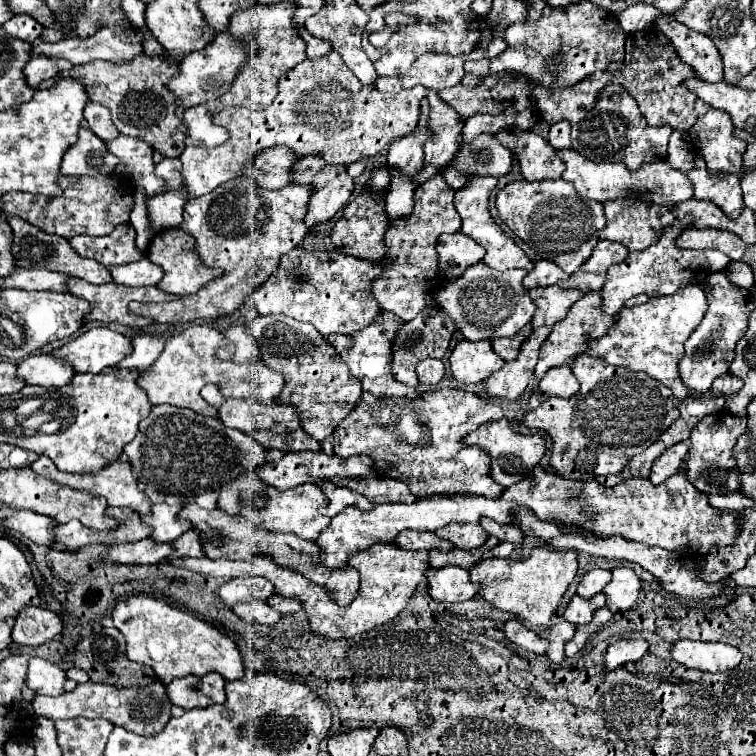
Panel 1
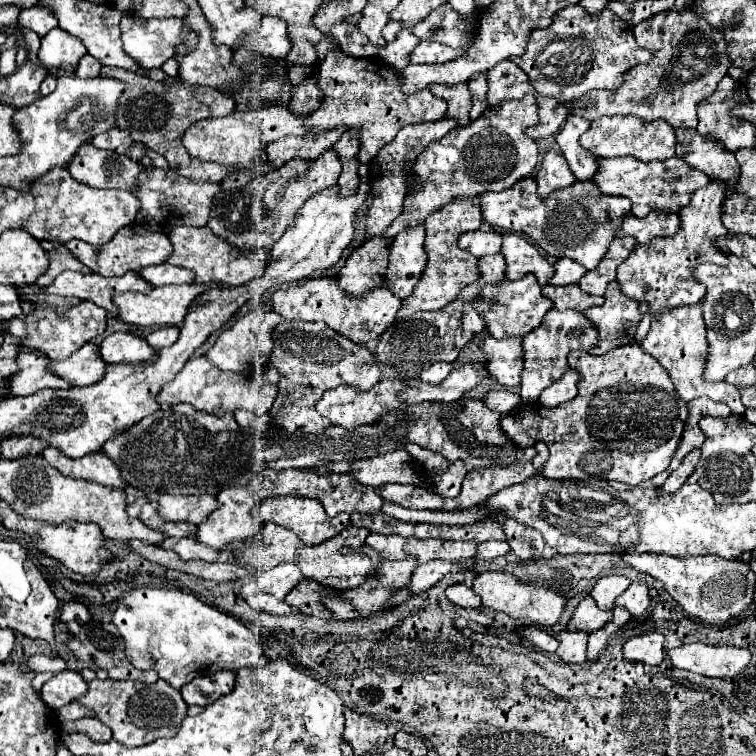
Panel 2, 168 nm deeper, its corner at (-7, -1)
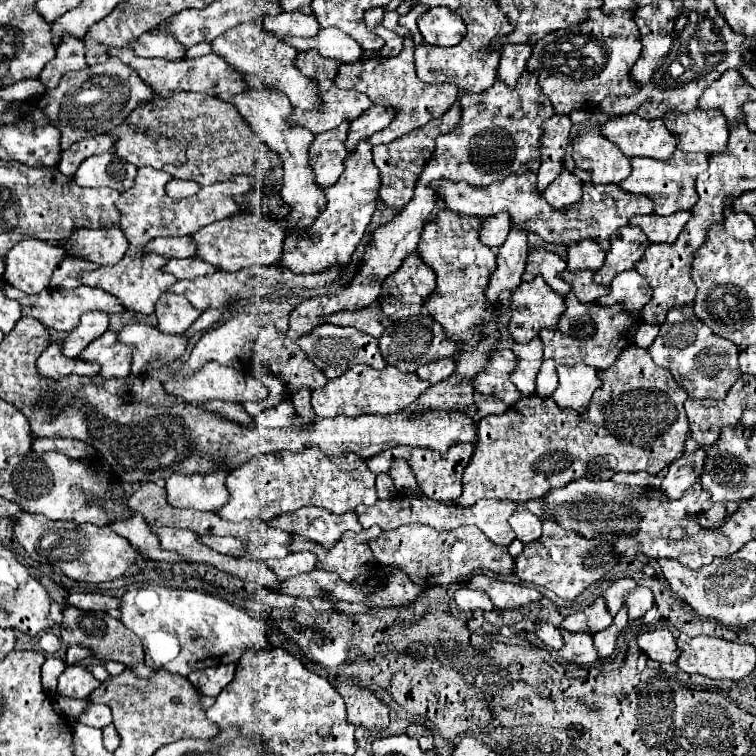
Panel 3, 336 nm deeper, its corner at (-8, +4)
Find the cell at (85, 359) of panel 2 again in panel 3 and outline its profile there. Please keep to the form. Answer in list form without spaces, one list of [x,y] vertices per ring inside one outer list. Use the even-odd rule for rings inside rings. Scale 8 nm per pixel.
[[[106,331],[100,339],[92,341],[92,345],[86,347],[86,351],[78,359],[100,363],[102,377],[128,377],[132,351],[134,347],[118,341],[118,335],[114,331]]]

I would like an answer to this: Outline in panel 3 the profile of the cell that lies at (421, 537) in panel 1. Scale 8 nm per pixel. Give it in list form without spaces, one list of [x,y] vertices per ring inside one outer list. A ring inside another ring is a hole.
[[[404,525],[396,531],[384,531],[370,543],[378,563],[394,565],[414,583],[434,587],[448,585],[478,569],[488,569],[496,575],[514,573],[514,559],[506,547],[494,545],[478,527],[458,527],[454,531],[436,531],[428,525]]]

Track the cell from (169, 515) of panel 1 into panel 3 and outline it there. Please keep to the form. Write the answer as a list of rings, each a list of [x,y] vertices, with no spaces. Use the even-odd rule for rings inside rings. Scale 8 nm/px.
[[[224,469],[214,473],[172,473],[166,479],[168,503],[172,507],[196,509],[196,511],[218,511],[228,501],[228,489],[224,485]]]

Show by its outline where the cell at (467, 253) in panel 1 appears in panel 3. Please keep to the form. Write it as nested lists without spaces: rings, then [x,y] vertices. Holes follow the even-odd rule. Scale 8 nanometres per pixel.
[[[500,213],[500,215],[492,215],[492,217],[484,219],[482,231],[480,231],[480,241],[492,249],[500,247],[506,241],[510,225],[512,225],[512,221],[510,221],[508,213]]]

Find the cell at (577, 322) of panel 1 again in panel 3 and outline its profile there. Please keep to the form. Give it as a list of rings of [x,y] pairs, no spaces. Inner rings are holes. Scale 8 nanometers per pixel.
[[[630,269],[630,271],[616,275],[610,283],[610,293],[600,297],[596,303],[600,303],[600,305],[624,303],[624,307],[628,307],[628,311],[640,313],[642,307],[650,301],[650,297],[652,297],[650,285],[644,281],[644,277],[638,275],[636,269]]]

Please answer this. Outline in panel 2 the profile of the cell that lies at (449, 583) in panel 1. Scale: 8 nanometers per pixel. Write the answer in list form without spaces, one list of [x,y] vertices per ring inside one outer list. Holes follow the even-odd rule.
[[[463,582],[449,586],[449,588],[445,590],[445,594],[447,594],[447,598],[449,598],[453,604],[457,604],[457,606],[461,606],[461,608],[479,608],[479,606],[481,606],[481,600],[479,600],[479,596],[473,592],[473,588],[467,586],[467,584],[463,584]]]

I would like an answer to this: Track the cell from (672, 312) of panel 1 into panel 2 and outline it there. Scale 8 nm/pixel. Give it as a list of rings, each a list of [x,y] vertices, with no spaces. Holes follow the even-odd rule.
[[[703,302],[669,308],[661,314],[657,314],[651,320],[651,328],[647,336],[639,342],[641,350],[655,356],[659,364],[667,370],[677,394],[691,402],[693,398],[707,396],[717,402],[725,402],[733,414],[743,416],[745,406],[741,404],[739,390],[727,382],[705,382],[703,380],[703,356],[707,356],[707,340],[705,340],[705,322],[703,322]]]

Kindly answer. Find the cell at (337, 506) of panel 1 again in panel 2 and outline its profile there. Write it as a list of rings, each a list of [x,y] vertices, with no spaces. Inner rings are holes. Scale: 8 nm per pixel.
[[[297,468],[263,470],[249,484],[239,486],[239,488],[227,488],[217,496],[221,508],[217,508],[203,524],[199,524],[197,542],[221,552],[227,544],[231,544],[235,540],[245,540],[245,538],[255,536],[255,532],[259,530],[261,522],[251,516],[251,508],[257,502],[261,502],[261,500],[265,500],[269,496],[279,496],[279,494],[295,494],[295,496],[319,498],[323,502],[323,508],[325,508],[329,518],[333,518],[339,512],[375,514],[375,512],[381,512],[381,506],[383,506],[383,500],[379,498],[379,494],[373,488],[367,488],[363,484],[355,484],[355,480],[351,480],[351,476],[347,476],[347,474],[331,472],[331,474],[317,476],[311,470],[297,470]]]

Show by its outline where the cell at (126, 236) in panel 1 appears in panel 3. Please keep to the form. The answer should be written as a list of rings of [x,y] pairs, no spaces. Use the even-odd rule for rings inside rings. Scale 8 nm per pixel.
[[[156,237],[144,247],[144,251],[160,253],[166,259],[194,257],[196,255],[196,243],[190,237]]]

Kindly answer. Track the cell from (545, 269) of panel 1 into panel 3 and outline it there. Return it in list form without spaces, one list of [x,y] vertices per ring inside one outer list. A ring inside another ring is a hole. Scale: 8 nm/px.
[[[584,239],[568,247],[568,269],[592,267],[594,271],[598,271],[604,265],[604,257],[606,253],[596,239]]]

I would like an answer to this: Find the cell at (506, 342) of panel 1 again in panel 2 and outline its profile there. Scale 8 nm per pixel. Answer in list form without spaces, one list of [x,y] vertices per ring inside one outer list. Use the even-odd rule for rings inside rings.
[[[547,312],[539,328],[523,336],[523,370],[521,370],[521,400],[537,402],[539,392],[547,388],[567,370],[567,354],[571,350],[585,350],[595,344],[595,330],[581,312]]]

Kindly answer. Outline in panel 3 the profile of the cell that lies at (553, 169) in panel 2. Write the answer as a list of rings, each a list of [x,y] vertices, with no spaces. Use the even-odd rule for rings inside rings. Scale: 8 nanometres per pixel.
[[[564,169],[560,173],[560,177],[552,183],[552,187],[548,187],[548,191],[544,191],[542,197],[554,209],[568,209],[568,207],[572,207],[572,205],[576,205],[580,201],[582,183],[580,183],[580,179],[574,177],[574,173]]]

